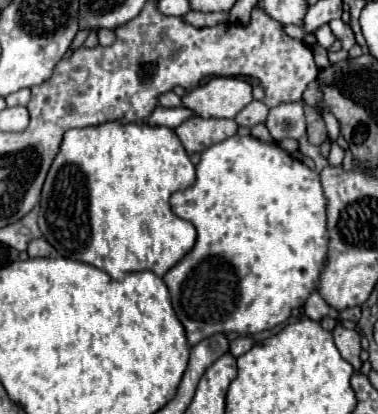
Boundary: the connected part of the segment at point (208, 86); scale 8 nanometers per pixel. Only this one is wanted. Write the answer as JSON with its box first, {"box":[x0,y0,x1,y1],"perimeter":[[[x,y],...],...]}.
{"box":[181,78,251,118],"perimeter":[[[211,78],[189,90],[181,106],[199,118],[235,118],[251,100],[251,86],[243,78]]]}

